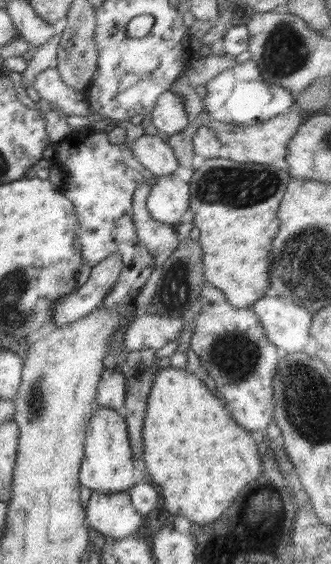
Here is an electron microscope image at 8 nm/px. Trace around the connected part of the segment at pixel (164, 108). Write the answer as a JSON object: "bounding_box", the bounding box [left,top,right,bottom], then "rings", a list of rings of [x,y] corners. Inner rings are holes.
{"bounding_box":[149,91,190,135],"rings":[[[171,91],[159,95],[149,117],[160,135],[175,135],[187,128],[190,122],[185,112],[184,101],[183,96]]]}

